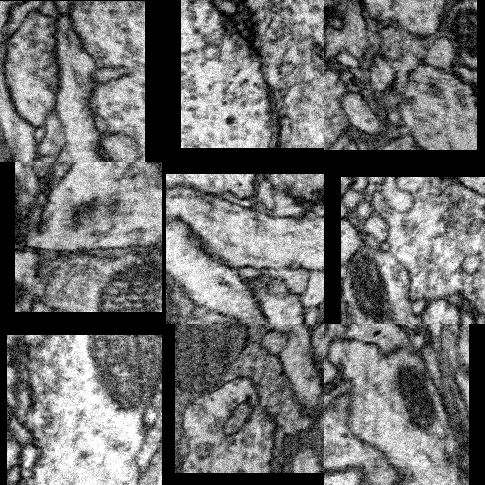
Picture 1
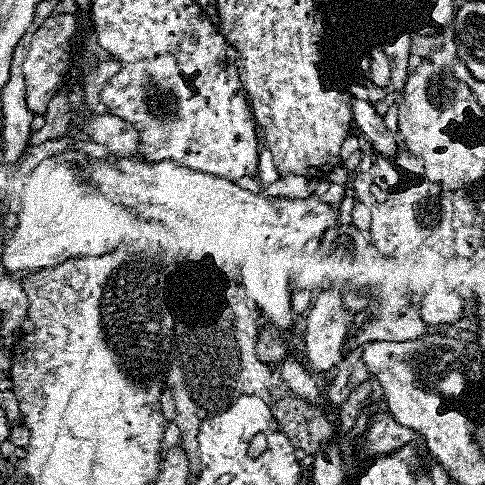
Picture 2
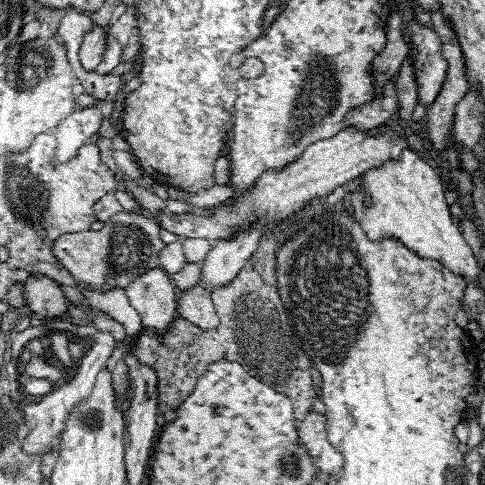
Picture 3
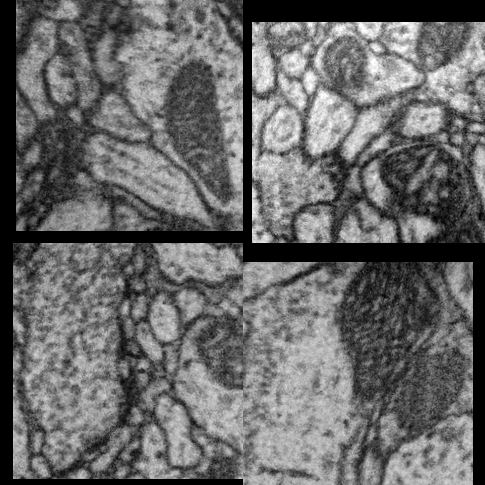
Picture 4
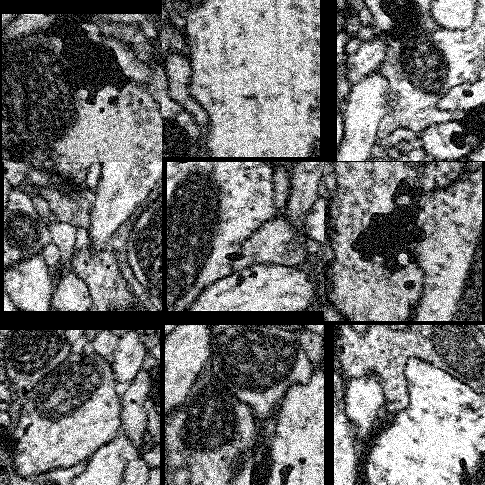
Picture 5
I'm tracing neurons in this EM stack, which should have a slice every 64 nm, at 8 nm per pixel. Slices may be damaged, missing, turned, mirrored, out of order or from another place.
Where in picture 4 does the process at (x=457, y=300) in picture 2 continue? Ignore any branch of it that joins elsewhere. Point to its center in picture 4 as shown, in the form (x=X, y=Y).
(x=424, y=118)

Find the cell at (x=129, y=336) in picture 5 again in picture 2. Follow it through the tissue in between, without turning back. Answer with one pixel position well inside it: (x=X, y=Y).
(x=381, y=68)

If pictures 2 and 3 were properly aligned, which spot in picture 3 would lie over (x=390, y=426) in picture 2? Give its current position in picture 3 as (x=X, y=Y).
(x=88, y=413)

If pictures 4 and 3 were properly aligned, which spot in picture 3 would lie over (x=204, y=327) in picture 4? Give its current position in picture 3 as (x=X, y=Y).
(x=59, y=43)

